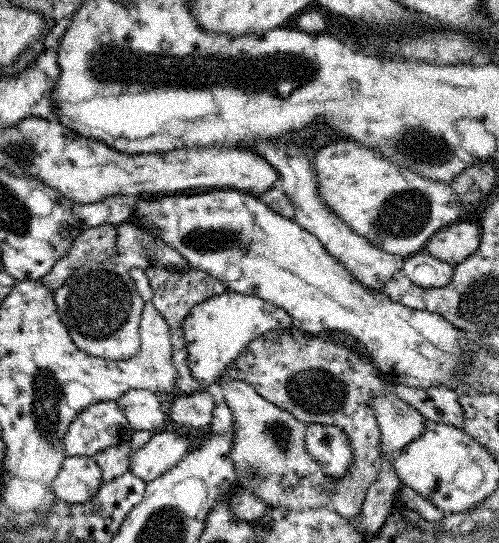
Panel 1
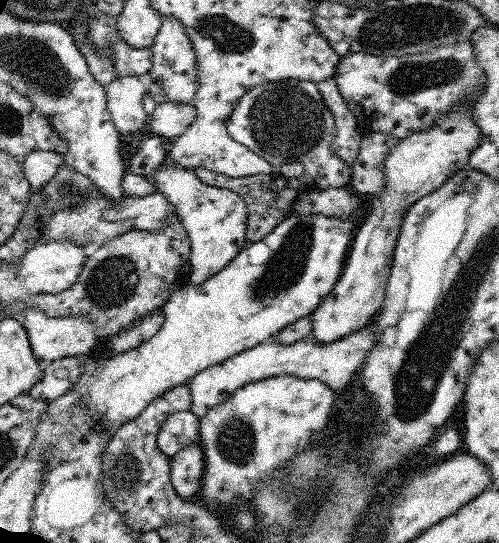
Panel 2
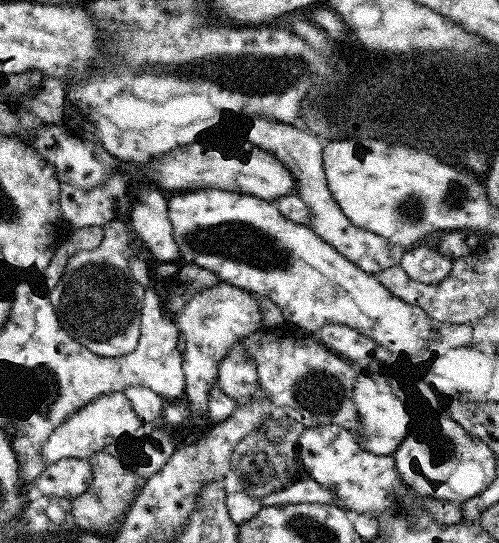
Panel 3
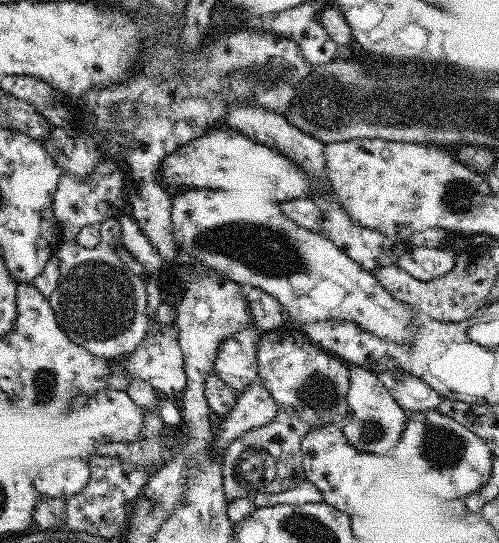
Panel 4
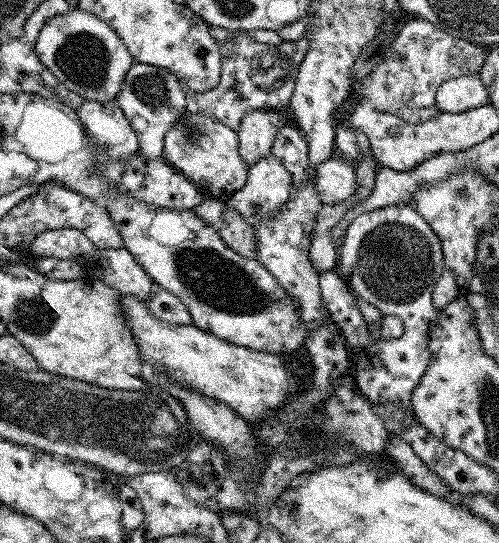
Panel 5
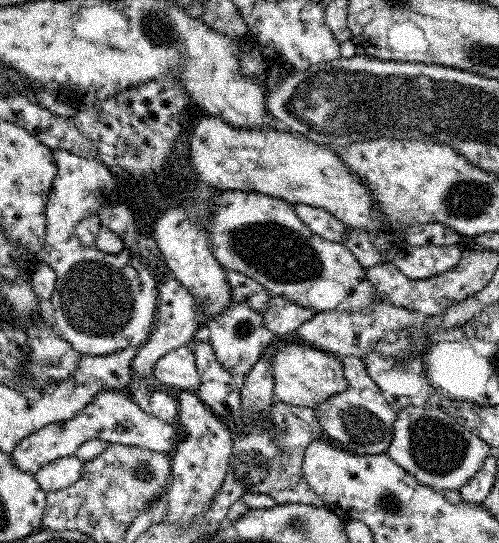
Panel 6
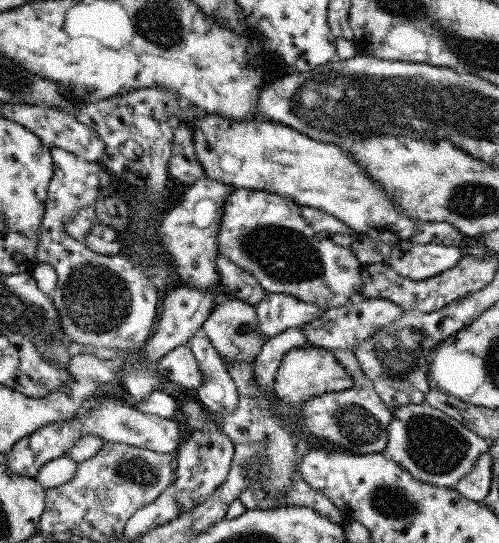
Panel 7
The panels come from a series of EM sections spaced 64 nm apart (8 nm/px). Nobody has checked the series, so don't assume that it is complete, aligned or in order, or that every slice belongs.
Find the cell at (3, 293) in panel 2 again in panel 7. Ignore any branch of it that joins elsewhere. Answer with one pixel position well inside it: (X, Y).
(412, 526)

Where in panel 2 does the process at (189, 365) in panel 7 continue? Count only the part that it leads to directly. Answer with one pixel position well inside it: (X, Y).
(244, 35)

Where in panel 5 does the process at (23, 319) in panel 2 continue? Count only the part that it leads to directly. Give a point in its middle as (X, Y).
(151, 100)

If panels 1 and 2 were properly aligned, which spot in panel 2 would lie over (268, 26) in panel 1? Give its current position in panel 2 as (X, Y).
(463, 393)

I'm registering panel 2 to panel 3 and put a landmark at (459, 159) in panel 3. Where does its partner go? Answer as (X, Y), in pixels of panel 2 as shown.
(261, 509)

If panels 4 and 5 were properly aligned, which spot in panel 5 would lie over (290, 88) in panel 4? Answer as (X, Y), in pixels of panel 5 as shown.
(188, 453)

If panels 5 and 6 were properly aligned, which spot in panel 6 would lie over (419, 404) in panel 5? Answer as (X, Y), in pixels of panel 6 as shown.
(50, 164)

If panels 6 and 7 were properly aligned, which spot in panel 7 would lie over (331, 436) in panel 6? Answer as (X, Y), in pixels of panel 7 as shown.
(331, 436)

